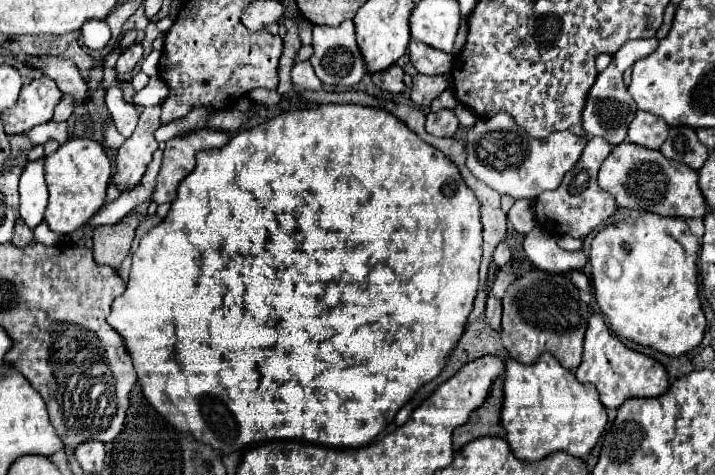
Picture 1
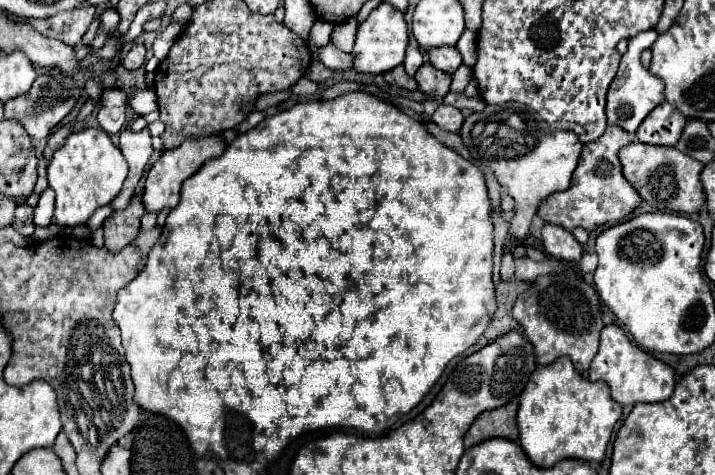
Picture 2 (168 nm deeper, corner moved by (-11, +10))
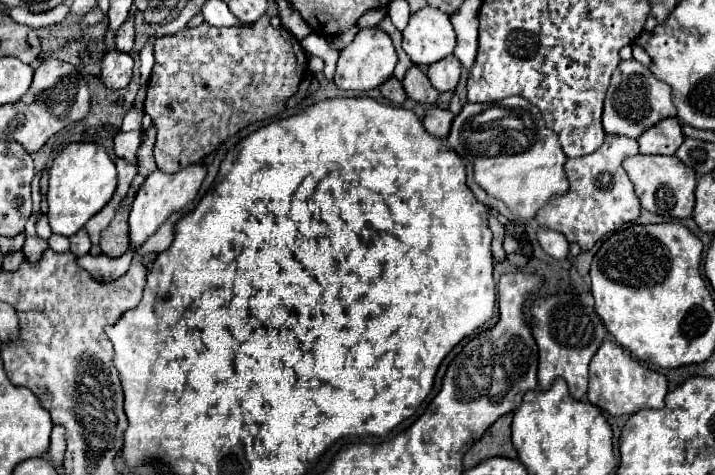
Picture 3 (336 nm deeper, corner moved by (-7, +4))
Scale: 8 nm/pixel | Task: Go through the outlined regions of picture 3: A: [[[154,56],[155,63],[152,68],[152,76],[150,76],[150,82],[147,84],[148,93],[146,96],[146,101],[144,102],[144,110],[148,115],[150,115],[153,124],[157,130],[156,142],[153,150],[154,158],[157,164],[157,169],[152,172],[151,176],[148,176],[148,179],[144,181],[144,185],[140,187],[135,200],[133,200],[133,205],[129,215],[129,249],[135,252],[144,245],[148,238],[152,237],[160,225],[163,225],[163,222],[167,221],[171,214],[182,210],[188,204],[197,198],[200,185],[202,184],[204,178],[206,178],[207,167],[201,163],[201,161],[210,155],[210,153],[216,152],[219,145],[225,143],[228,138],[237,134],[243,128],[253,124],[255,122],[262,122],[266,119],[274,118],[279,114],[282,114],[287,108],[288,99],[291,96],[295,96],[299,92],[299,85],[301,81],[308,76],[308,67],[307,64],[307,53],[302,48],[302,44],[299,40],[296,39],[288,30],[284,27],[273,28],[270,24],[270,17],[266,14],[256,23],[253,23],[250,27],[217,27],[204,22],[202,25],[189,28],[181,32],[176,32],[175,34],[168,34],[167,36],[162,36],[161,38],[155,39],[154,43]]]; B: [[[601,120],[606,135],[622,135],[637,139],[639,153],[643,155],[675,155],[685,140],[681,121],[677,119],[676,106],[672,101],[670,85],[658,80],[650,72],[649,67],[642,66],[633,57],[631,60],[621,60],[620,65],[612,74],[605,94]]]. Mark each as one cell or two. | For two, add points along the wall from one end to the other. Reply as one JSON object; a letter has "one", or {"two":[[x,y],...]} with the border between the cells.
{"A":{"two":[[200,163],[190,164],[173,173],[157,169]]},"B":{"two":[[676,117],[660,119],[636,138]]}}

